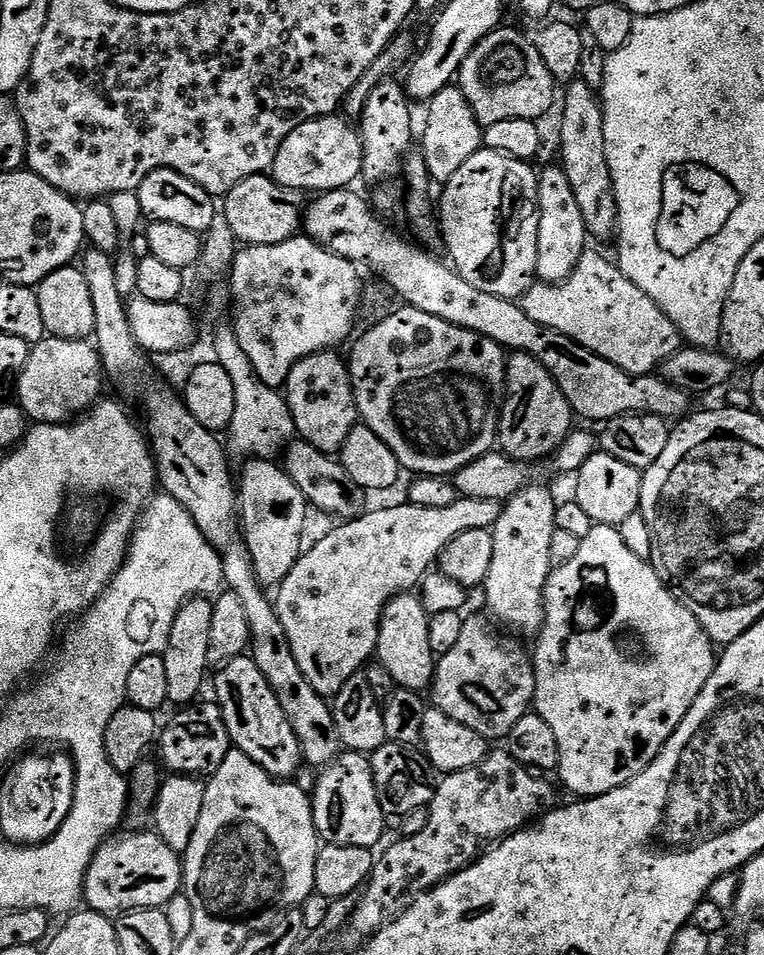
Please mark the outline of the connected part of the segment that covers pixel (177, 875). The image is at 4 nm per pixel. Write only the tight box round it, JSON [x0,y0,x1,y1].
[82,831,183,918]

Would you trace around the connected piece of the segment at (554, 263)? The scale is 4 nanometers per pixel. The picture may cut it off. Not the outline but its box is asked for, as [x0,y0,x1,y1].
[534,167,590,284]

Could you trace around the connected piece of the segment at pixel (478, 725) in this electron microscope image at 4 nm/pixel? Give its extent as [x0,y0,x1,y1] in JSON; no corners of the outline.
[430,616,536,742]

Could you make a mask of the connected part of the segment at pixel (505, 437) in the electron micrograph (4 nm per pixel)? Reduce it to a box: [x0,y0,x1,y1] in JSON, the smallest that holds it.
[498,352,574,462]

